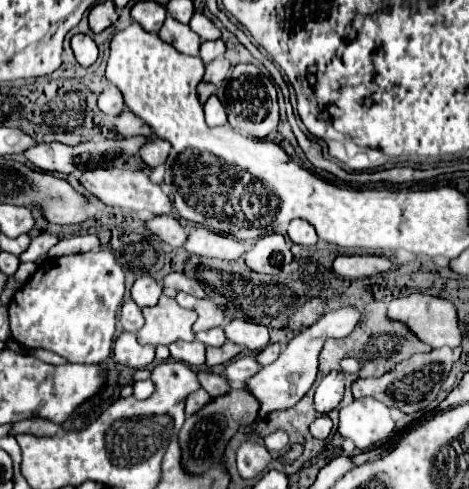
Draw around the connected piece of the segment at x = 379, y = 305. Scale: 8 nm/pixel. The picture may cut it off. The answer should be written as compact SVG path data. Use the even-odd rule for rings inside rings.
M373 302L363 310L361 322L355 326L355 330L349 336L325 342L325 346L319 354L319 378L323 378L329 370L337 370L339 362L345 356L357 358L361 362L361 370L357 374L359 378L371 378L371 376L383 376L395 364L411 358L417 352L429 352L429 350L431 350L431 346L423 344L407 326L387 318L387 306L383 302ZM377 338L381 338L381 342L377 342Z

